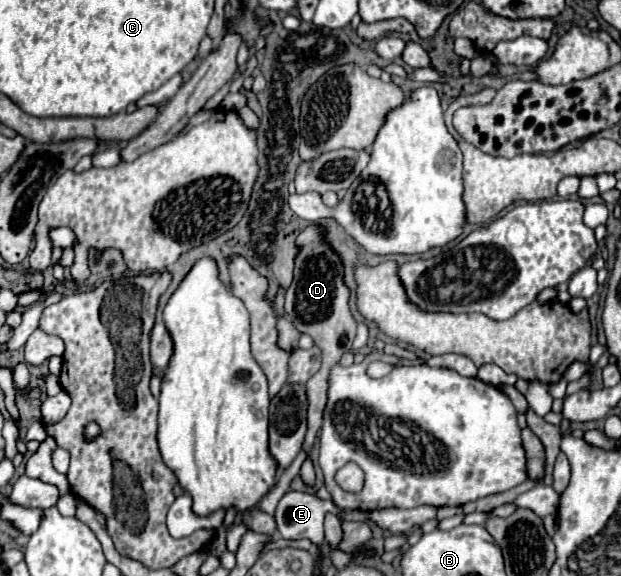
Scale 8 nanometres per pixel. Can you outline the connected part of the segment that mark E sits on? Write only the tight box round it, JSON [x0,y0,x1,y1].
[275,492,339,544]

